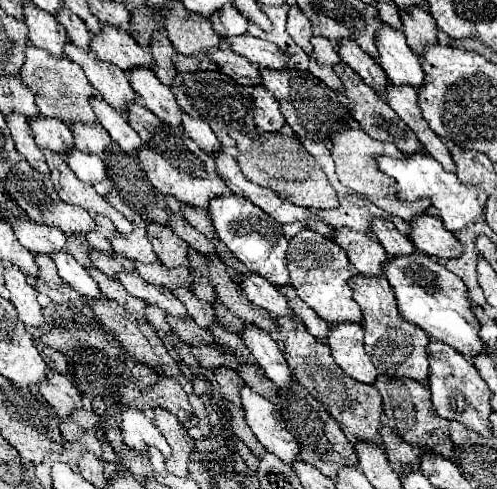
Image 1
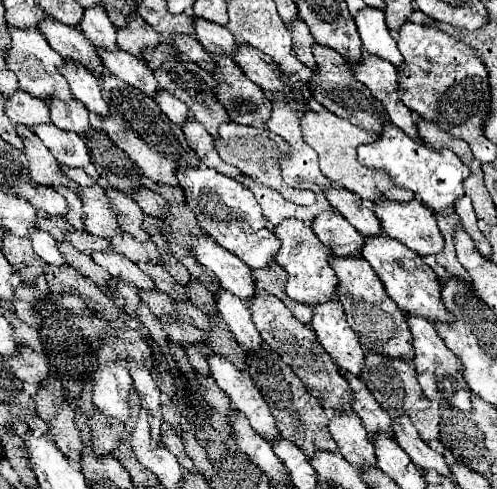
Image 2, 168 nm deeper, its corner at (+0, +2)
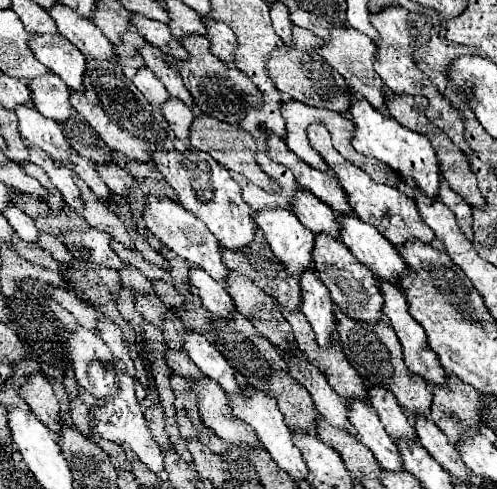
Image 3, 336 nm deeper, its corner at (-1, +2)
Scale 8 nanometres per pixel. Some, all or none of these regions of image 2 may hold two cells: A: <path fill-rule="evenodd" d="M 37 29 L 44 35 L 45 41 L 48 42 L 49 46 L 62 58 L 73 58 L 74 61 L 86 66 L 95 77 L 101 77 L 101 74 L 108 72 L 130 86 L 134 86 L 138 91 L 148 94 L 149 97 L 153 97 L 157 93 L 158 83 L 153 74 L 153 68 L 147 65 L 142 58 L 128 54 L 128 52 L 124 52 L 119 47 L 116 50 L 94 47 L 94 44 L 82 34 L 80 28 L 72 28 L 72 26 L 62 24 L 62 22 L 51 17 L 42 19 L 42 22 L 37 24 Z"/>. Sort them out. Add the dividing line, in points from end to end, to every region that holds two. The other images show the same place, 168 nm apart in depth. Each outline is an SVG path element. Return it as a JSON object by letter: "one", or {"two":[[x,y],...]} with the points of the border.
{"A":{"two":[[95,47],[96,55],[107,71]]}}

